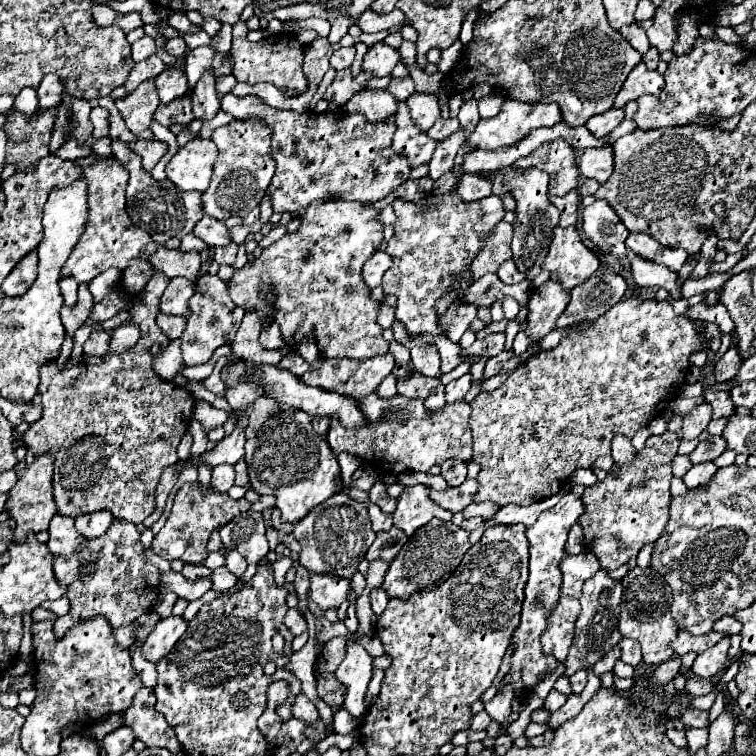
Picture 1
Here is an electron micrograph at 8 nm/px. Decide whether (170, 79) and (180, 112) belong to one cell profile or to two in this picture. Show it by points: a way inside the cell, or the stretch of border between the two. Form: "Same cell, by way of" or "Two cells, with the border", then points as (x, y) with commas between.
Two cells, with the border (160, 104), (168, 105), (169, 103), (179, 100), (181, 97), (184, 97), (186, 94), (188, 94)

